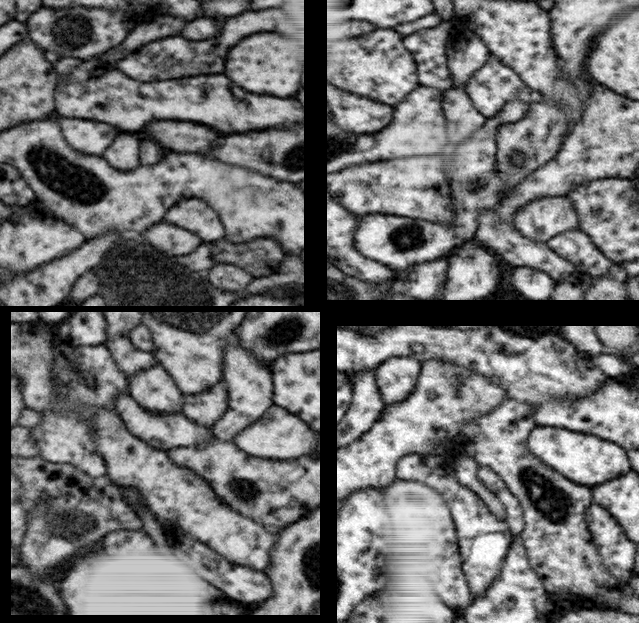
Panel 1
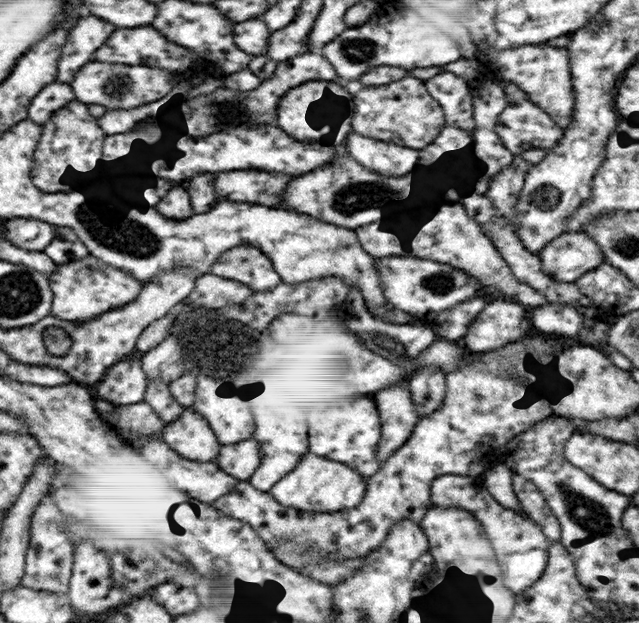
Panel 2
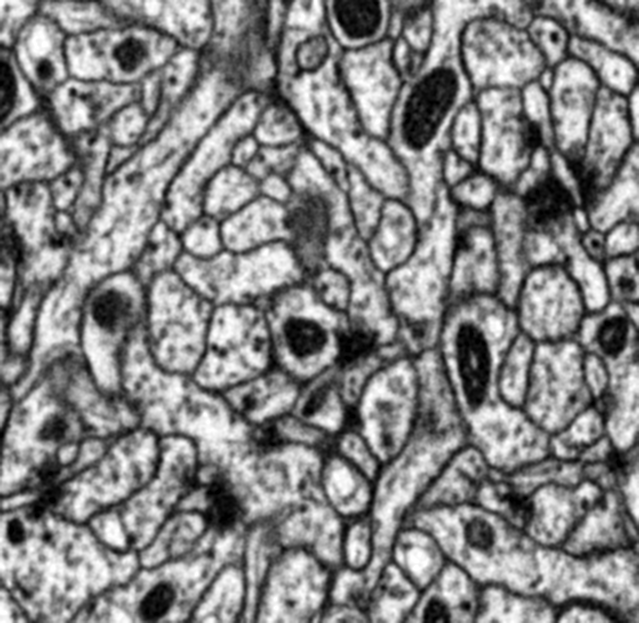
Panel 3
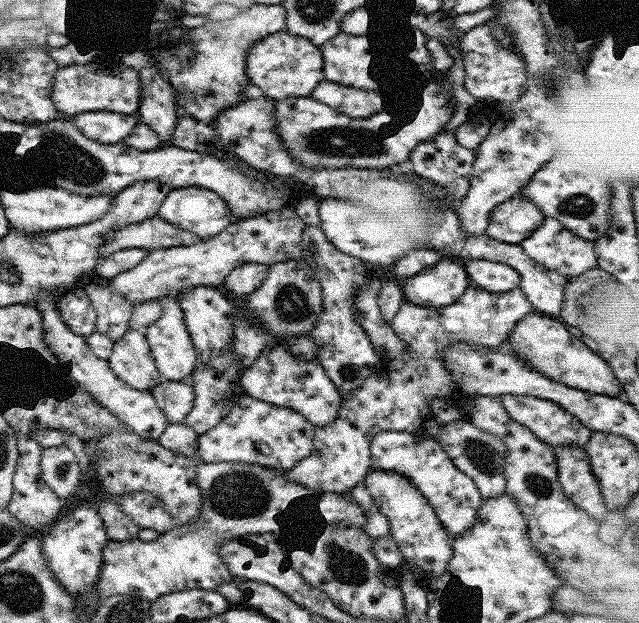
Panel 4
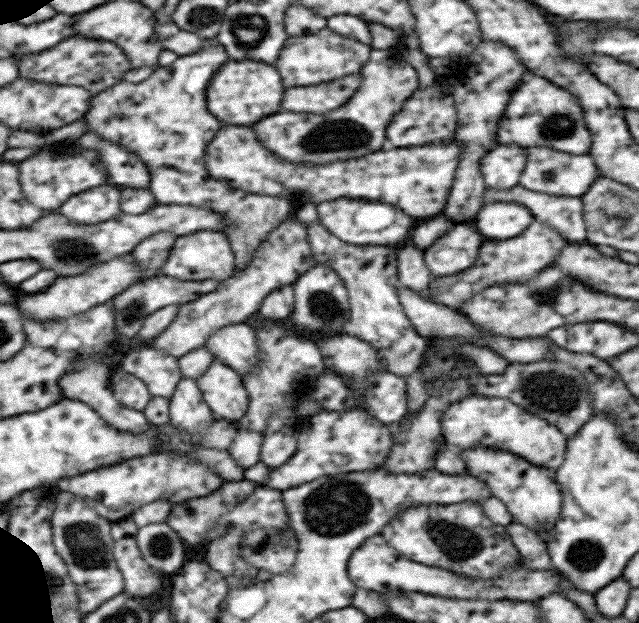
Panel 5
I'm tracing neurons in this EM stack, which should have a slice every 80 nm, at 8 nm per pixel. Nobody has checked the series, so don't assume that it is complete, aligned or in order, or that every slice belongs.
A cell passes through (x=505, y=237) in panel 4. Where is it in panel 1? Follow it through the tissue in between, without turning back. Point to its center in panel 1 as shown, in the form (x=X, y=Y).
(x=541, y=220)

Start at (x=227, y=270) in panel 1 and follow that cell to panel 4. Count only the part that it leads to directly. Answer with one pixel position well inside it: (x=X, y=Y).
(x=246, y=279)

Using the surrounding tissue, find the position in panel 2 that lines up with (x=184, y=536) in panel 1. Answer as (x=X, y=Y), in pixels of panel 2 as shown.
(x=229, y=589)

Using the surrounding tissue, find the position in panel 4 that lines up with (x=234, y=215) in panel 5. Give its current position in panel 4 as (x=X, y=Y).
(x=238, y=182)

